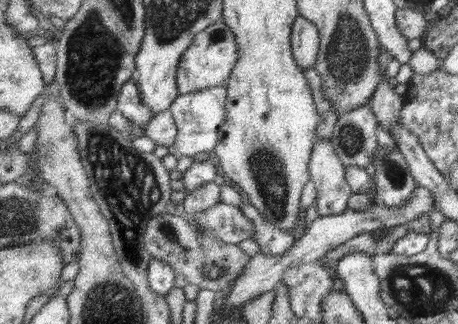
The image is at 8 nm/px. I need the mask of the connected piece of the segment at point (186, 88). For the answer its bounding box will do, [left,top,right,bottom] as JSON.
[177,19,239,96]

